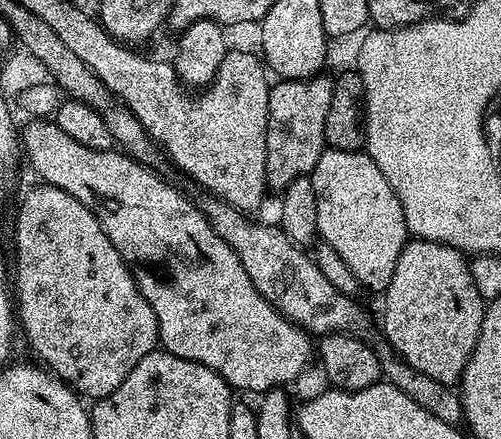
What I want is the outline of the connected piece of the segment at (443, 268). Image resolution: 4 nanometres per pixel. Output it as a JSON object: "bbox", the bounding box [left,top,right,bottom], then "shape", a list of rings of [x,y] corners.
{"bbox":[381,239,485,385],"shape":[[[408,239],[381,299],[383,336],[391,343],[390,351],[413,370],[442,384],[458,385],[477,346],[485,311],[485,301],[473,282],[468,257],[448,244]]]}

